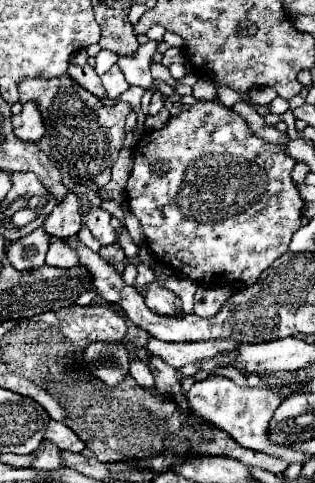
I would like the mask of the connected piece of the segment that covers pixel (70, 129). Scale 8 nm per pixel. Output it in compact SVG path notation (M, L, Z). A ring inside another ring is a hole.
M67 74L51 80L21 78L17 88L19 102L37 100L51 138L51 160L57 164L57 168L61 168L63 178L79 178L85 182L95 182L99 188L103 188L109 182L111 168L119 156L119 150L123 148L125 118L131 112L131 106L125 102L105 106Z

